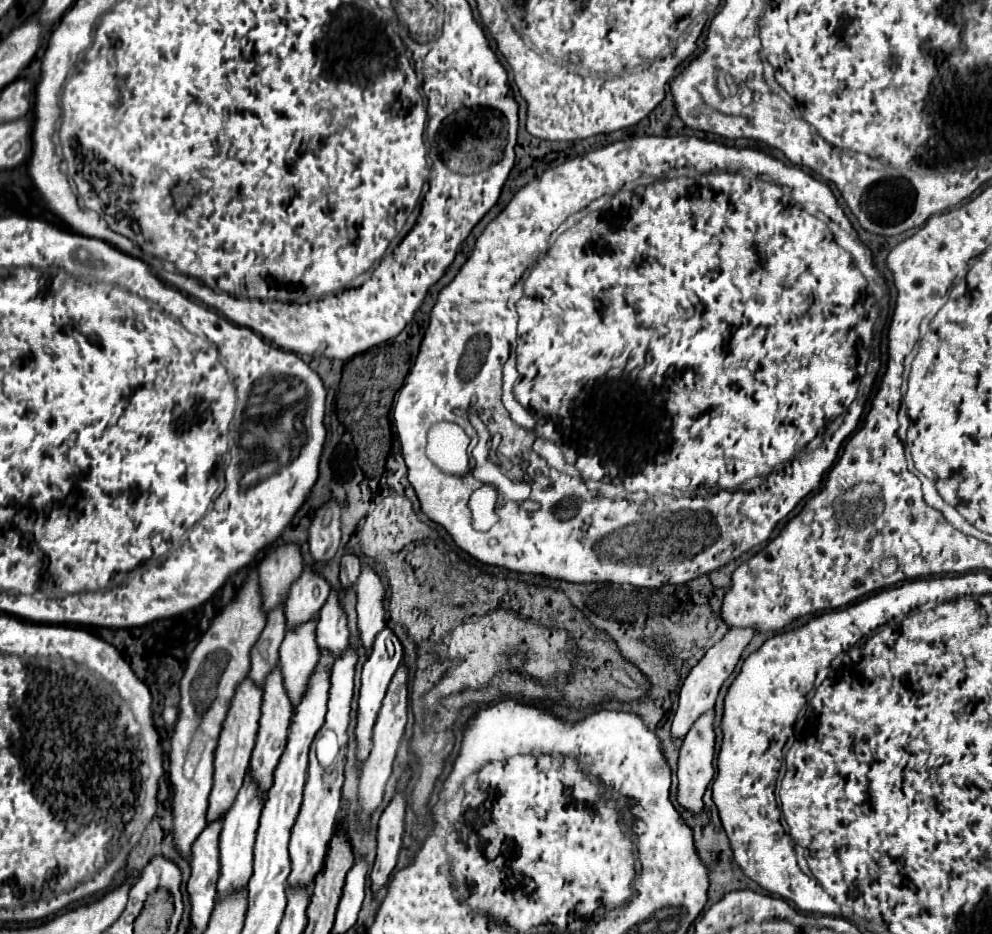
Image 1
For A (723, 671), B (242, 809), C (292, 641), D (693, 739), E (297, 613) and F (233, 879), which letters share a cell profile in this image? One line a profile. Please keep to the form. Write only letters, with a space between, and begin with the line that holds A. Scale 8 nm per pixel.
A
B F
C
D
E

